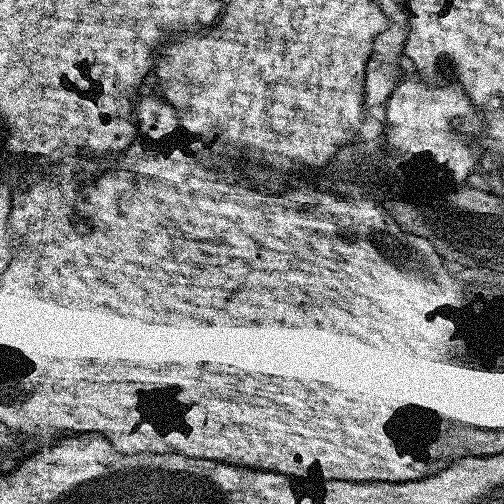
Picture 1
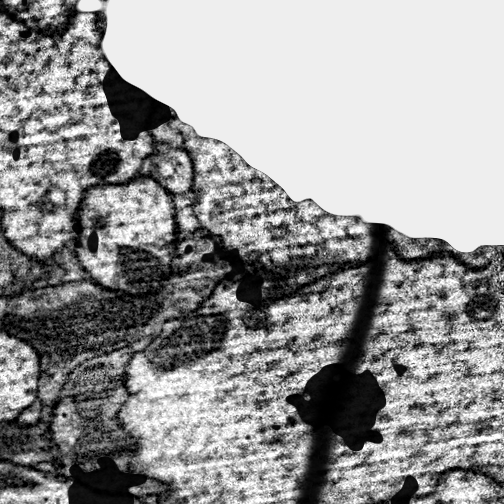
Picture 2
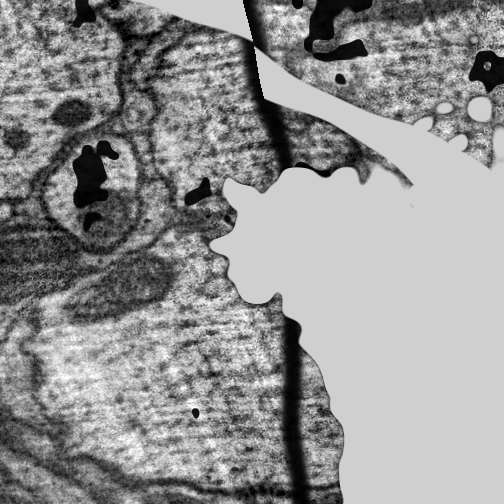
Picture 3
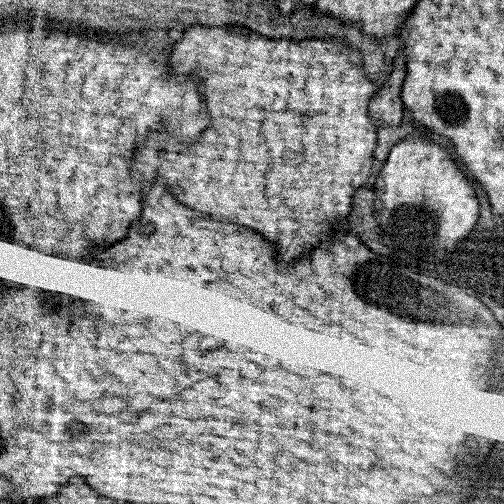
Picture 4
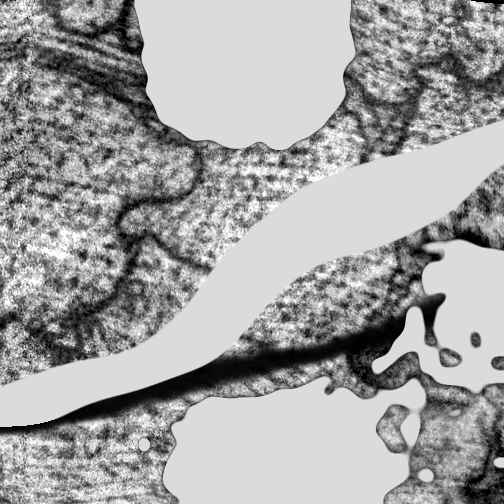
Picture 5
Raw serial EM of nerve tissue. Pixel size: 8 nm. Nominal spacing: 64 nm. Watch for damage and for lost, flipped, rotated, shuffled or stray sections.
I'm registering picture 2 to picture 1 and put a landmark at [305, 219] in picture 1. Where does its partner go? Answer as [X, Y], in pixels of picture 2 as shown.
[299, 303]

